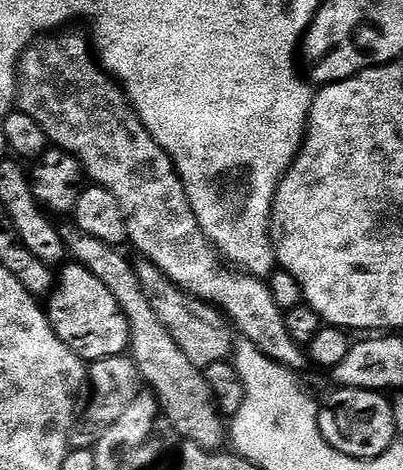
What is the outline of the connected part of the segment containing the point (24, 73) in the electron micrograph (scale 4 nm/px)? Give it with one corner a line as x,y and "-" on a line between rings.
75,30
44,34
23,51
23,56
19,59
18,111
41,122
41,130
45,130
48,141
54,147
72,152
81,162
86,179
92,185
109,190
109,194
121,202
121,210
127,219
127,239
130,247
133,246
140,252
138,255
142,259
153,262
153,266
157,266
190,296
196,296
198,300
204,300
220,309
232,329
242,339
257,346
261,354
273,358
296,374
303,374
309,368
307,349
295,342
289,334
289,326
285,326
285,309
277,306
270,283
224,263
216,252
215,245
201,230
197,214
193,214
193,206
187,197
183,180
177,174
175,163
169,154
165,154
165,150
161,150
161,146
157,146
153,134
149,134
135,113
127,93
116,83
110,72
103,71
103,65
93,51
92,41
84,33
83,37
81,33
71,31

